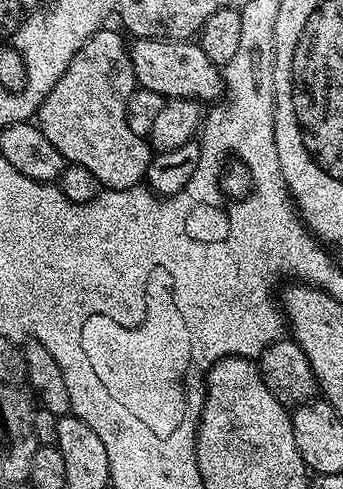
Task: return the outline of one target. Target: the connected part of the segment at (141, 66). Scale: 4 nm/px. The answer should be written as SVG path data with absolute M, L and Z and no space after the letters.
M136 38L130 43L129 49L133 60L133 68L135 69L135 80L142 89L157 92L164 100L191 98L200 104L211 104L224 97L225 87L220 67L212 64L209 56L205 56L205 52L201 52L198 41Z

